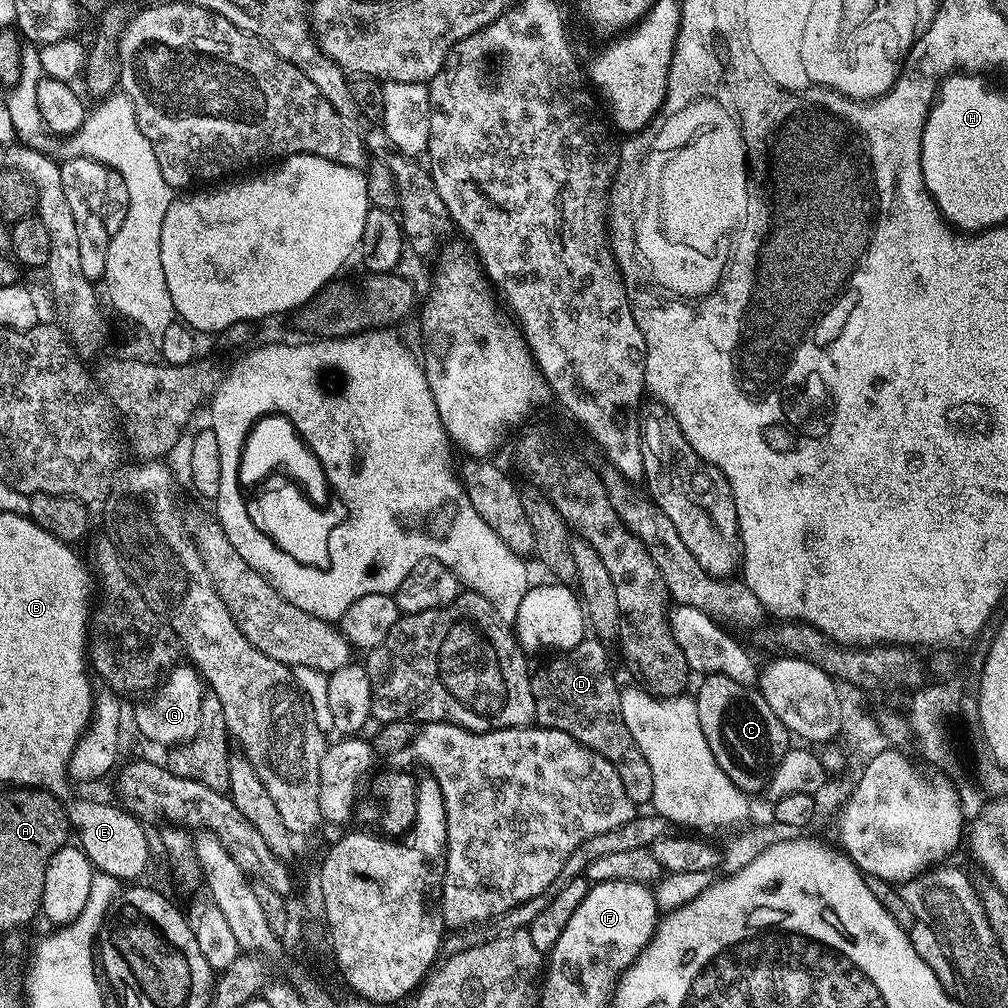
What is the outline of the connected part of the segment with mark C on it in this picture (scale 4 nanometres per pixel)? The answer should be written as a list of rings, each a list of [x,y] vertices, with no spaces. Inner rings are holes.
[[[722,674],[705,675],[694,691],[698,726],[706,734],[706,742],[722,770],[743,792],[763,793],[776,767],[790,747],[788,727],[781,722],[778,714],[770,710],[763,696],[755,687],[734,682]]]

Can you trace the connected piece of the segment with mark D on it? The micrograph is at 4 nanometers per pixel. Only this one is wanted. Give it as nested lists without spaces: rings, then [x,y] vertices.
[[[586,638],[578,642],[578,646],[557,655],[560,657],[545,668],[531,673],[535,723],[542,728],[562,730],[582,746],[606,758],[606,762],[618,770],[618,778],[622,778],[622,787],[630,802],[648,806],[654,794],[654,774],[650,774],[650,762],[646,762],[646,754],[642,754],[640,744],[634,742],[634,734],[622,718],[622,688],[612,677],[608,652],[603,647],[607,648],[599,639]]]

